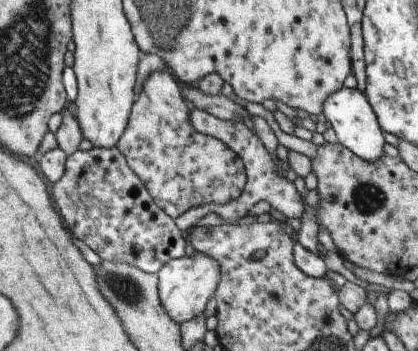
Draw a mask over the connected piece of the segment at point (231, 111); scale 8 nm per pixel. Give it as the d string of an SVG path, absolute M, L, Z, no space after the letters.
M197 85L193 86L193 88L185 88L181 89L182 97L187 102L192 102L195 104L196 109L203 110L216 118L225 120L225 121L243 121L243 118L251 117L253 120L253 116L243 108L243 106L239 106L237 102L225 97L222 93L219 95L205 95L201 90L197 87Z

